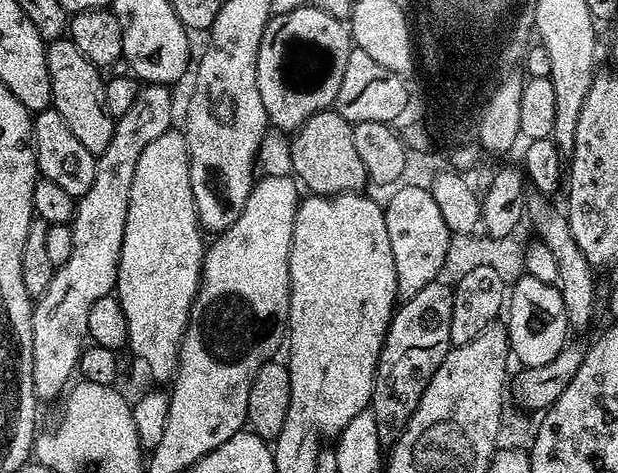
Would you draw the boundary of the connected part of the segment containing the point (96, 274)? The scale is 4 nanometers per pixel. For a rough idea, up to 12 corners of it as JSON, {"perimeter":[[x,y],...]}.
{"perimeter":[[145,84],[75,202],[70,257],[32,307],[37,402],[69,388],[115,290],[134,167],[173,128]]}

